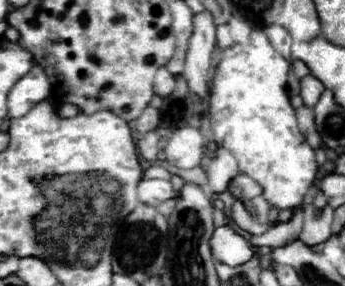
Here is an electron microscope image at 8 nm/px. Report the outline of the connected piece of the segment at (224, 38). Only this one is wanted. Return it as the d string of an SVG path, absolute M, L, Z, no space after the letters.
M229 23L219 25L216 28L217 46L223 50L230 47L230 25Z

